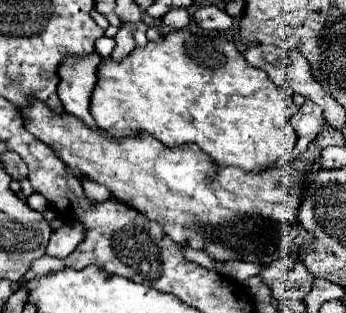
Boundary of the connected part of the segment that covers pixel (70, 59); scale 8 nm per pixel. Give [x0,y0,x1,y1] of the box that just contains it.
[58,51,102,127]

